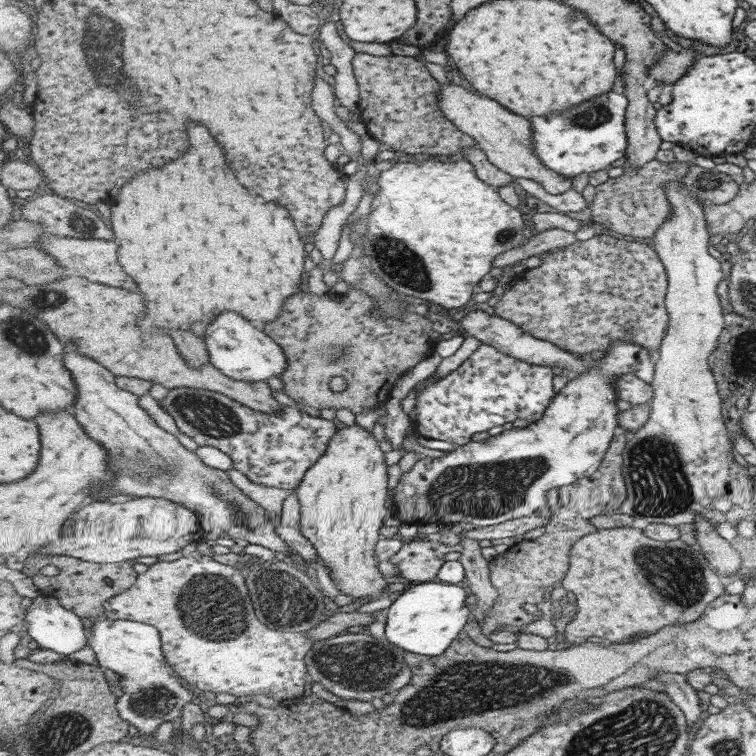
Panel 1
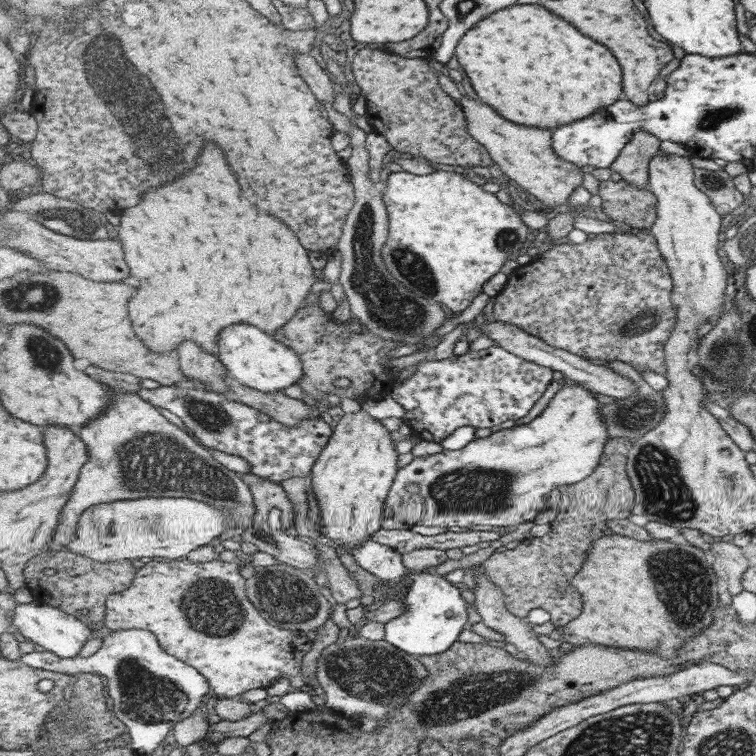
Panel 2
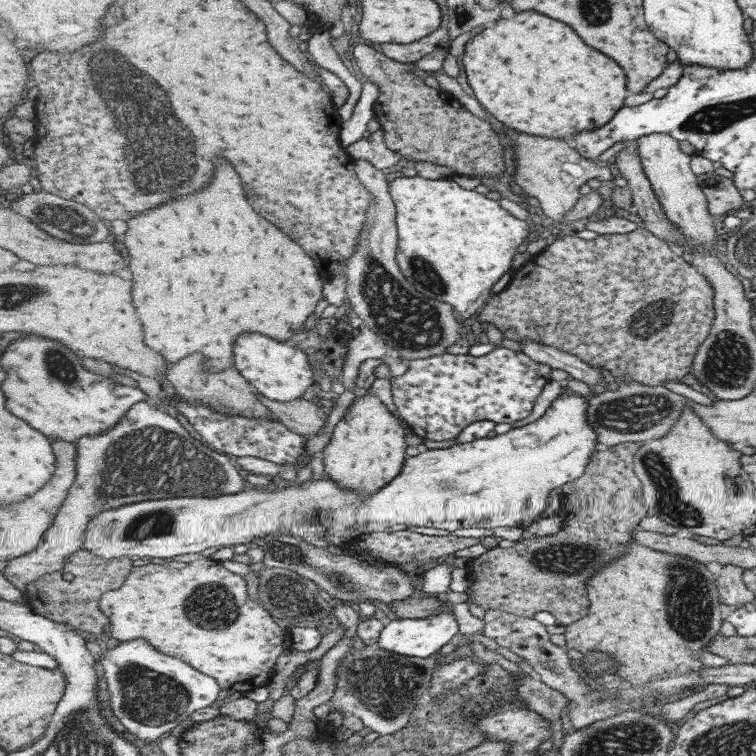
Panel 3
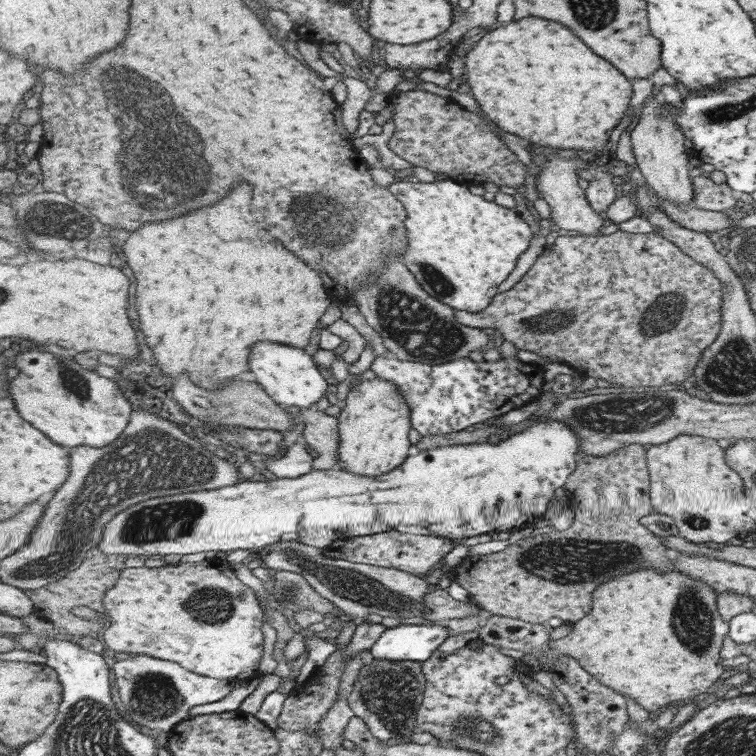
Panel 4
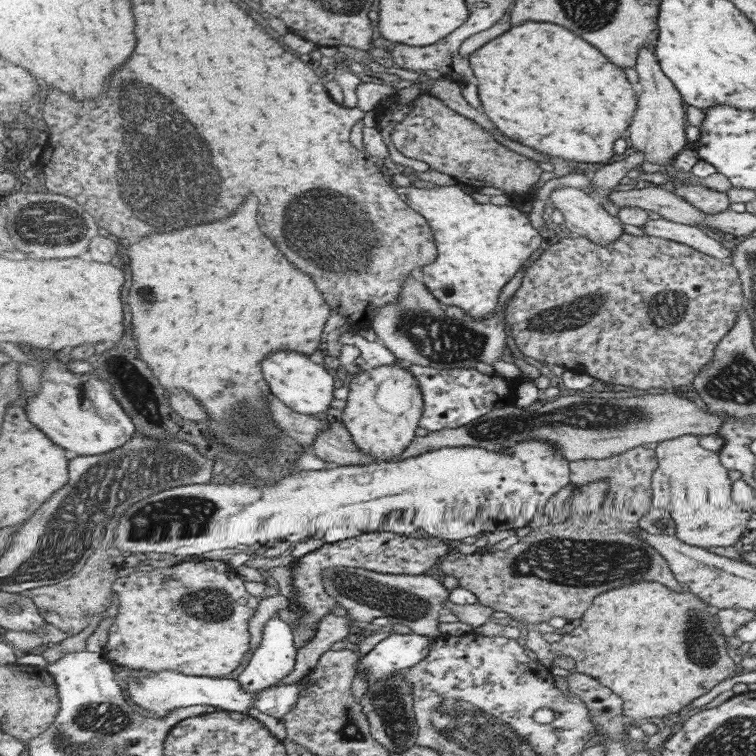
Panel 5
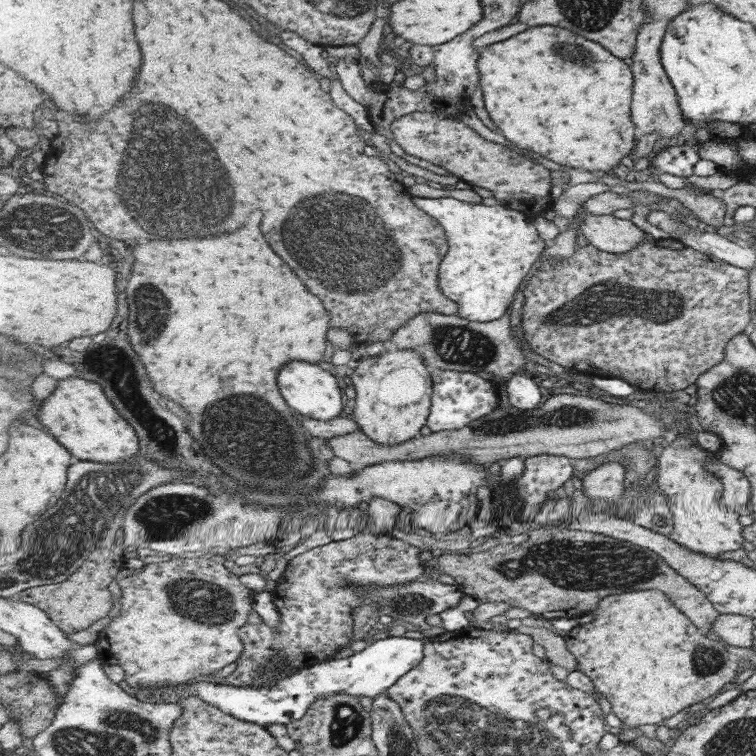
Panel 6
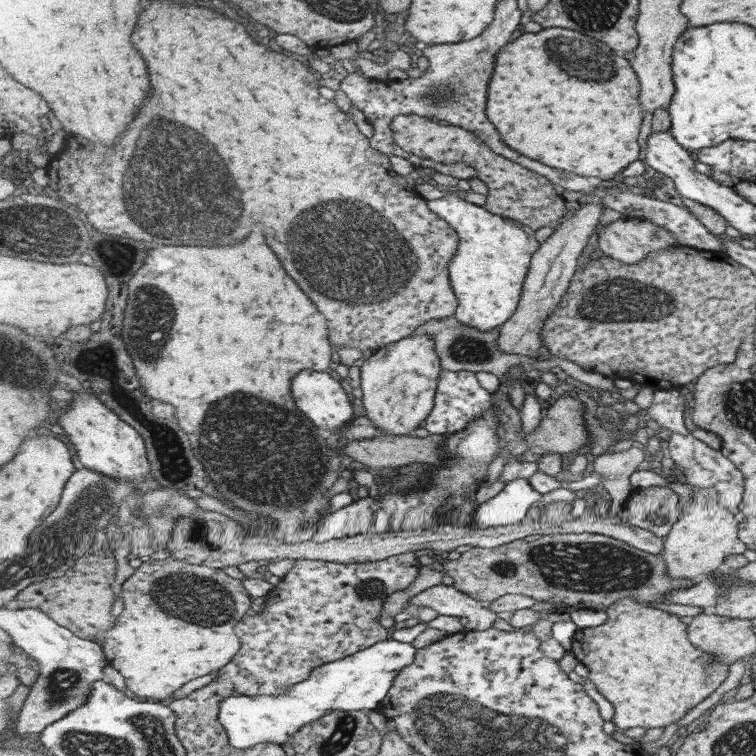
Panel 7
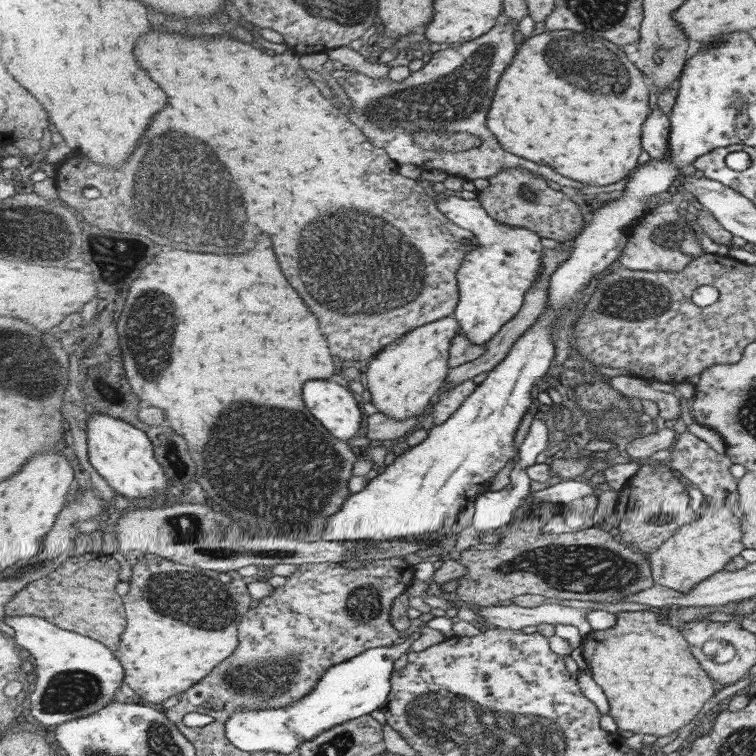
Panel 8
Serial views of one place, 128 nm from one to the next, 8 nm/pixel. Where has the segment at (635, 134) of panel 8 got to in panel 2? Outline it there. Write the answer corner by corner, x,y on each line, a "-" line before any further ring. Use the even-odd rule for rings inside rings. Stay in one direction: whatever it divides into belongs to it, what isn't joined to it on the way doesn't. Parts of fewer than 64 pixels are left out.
517,4
483,18
463,36
457,46
456,58
480,101
495,108
503,118
523,126
553,130
589,118
601,108
615,105
624,98
624,70
611,48
581,34
579,28
539,4

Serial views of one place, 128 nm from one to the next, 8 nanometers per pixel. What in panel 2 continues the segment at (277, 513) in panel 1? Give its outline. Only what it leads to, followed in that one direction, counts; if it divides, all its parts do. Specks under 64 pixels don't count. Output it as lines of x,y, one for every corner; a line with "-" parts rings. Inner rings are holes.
241,473
242,479
250,484
251,491
254,492
254,504
257,508
255,514
255,526
262,527
264,520
267,520
269,512
273,508
280,510
281,529
288,530
295,522
295,512
293,512
292,502
281,483
275,483
267,478
261,478
249,473

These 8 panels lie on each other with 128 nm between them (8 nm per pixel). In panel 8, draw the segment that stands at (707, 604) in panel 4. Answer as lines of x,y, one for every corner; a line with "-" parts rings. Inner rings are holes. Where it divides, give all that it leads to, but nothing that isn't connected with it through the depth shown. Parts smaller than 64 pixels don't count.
649,609
617,612
617,624
613,628
594,630
589,636
585,636
584,640
583,655
591,665
594,682
606,695
608,714
615,719
619,730
629,730
635,734
651,734
656,738
669,736
687,726
719,690
716,681
697,660
682,629
669,624
666,618
663,624
659,616

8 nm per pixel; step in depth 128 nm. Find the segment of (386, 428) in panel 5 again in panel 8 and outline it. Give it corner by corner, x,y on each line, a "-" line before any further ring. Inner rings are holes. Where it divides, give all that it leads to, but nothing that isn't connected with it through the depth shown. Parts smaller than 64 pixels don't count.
455,315
415,328
405,337
389,344
371,360
366,372
371,403
379,412
410,419
423,415
438,395
450,375
450,349
457,336
462,334
460,321

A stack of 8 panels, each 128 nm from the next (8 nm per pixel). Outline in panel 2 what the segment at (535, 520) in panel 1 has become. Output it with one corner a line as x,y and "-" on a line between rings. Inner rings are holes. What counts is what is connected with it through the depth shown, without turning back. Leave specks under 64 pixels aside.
379,529
375,532
372,540
391,546
401,554
409,554
413,550
419,548
437,548
441,550
451,550
451,548
463,548
468,544
479,544
479,542
499,540
503,533
495,531
465,531
465,532
450,532
446,531
439,535
424,536
417,534
407,529

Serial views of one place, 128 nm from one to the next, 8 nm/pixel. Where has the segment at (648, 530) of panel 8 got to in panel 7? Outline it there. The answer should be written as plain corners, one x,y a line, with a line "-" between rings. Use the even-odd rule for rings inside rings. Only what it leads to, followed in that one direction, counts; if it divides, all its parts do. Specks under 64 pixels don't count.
666,486
636,489
622,514
625,521
666,537
683,516
683,496

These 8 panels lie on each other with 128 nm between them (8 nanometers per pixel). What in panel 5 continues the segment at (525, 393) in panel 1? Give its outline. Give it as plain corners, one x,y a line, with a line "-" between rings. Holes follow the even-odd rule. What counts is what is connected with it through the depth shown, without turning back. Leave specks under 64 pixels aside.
352,330
342,334
342,336
340,335
338,343
341,347
357,346
362,351
362,365
366,368
373,369
379,366
401,364
395,353
391,352
381,339
377,342
370,342
-
406,364
412,374
419,380
426,400
426,411
423,412
419,426
428,432
454,429
473,423
474,420
507,404
516,404
517,380
507,377
488,376
476,368
471,369
437,369

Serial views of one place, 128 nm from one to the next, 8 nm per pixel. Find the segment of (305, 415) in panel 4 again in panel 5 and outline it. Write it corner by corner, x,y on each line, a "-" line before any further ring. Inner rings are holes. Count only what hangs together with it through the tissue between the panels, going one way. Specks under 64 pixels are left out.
329,422
329,428
321,433
312,447
312,452
323,457
323,460
333,462
337,466
370,465
376,462
375,455
369,455
360,450
360,447
354,442
351,431
343,422

